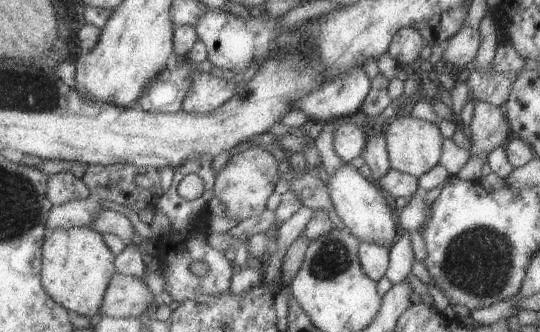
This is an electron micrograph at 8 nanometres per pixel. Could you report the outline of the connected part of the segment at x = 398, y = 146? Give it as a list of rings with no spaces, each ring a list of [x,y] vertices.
[[[401,116],[391,120],[385,132],[385,142],[390,168],[397,172],[405,172],[416,179],[439,162],[443,136],[437,123],[413,116]]]

